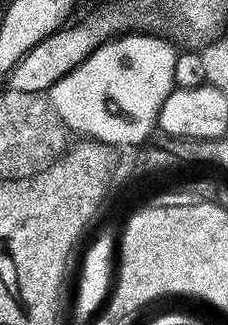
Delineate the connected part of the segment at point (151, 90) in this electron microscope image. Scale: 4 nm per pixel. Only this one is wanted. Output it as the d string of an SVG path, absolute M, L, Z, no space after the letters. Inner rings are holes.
M127 34L119 36L110 40L107 44L102 44L92 55L88 58L84 58L84 62L80 62L80 66L76 66L68 75L54 83L48 93L50 105L54 108L56 115L58 115L66 124L67 128L69 128L69 131L74 134L79 132L79 137L97 140L99 144L109 144L111 146L117 146L117 144L119 144L120 147L128 148L128 150L133 149L135 146L145 145L147 141L155 135L156 129L158 128L158 115L160 114L160 110L164 106L168 94L175 89L174 75L176 74L177 57L178 52L176 51L175 45L171 43L169 39L163 38L161 35Z

